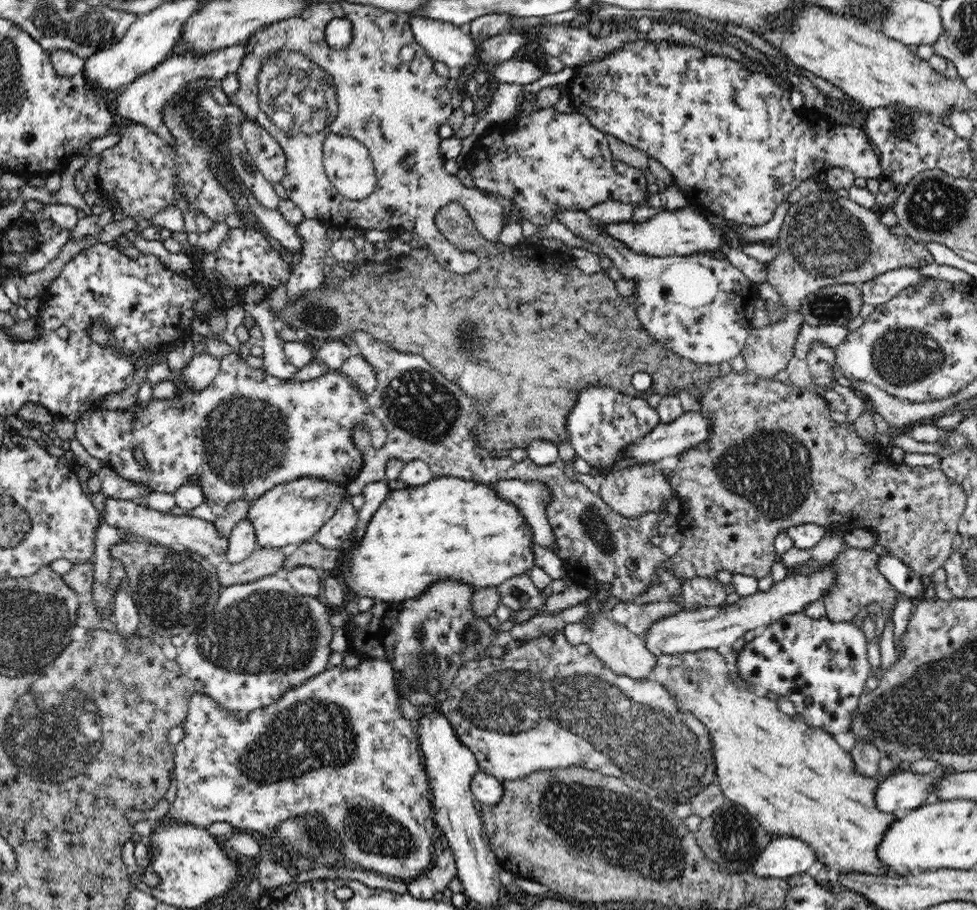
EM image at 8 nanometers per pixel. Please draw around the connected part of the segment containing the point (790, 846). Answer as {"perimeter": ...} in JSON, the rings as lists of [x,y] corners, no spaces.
{"perimeter":[[[774,837],[757,858],[751,872],[760,878],[788,879],[818,862],[814,849],[798,837]]]}

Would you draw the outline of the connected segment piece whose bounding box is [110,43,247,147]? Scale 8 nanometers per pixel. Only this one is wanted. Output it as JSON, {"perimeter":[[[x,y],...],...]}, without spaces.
{"perimeter":[[[247,43],[228,46],[228,48],[222,48],[222,50],[208,52],[208,54],[204,52],[200,56],[193,56],[193,54],[189,54],[189,51],[183,51],[180,54],[176,54],[176,56],[170,56],[160,64],[157,64],[152,70],[139,75],[134,82],[127,84],[125,88],[110,96],[112,109],[114,109],[114,113],[119,120],[134,121],[150,127],[168,145],[173,147],[173,136],[161,119],[162,107],[168,100],[174,97],[174,94],[178,95],[180,90],[190,82],[206,77],[221,80],[229,74],[235,73],[244,58],[246,47]]]}

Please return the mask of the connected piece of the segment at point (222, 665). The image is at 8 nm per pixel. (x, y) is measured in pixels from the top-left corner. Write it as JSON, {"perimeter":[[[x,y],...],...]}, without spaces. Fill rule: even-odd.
{"perimeter":[[[283,573],[223,587],[214,610],[185,637],[175,661],[199,694],[210,696],[229,714],[245,719],[256,708],[276,704],[290,688],[296,688],[329,669],[332,624],[328,619],[332,612],[320,600],[298,594]]]}

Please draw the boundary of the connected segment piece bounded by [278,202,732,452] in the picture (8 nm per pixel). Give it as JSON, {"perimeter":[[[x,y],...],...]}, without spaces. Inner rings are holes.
{"perimeter":[[[450,202],[442,210],[438,211],[436,218],[436,227],[438,231],[444,237],[448,238],[448,241],[452,242],[454,246],[457,246],[460,251],[471,251],[475,253],[480,261],[478,268],[472,273],[465,273],[464,275],[455,274],[454,272],[445,270],[434,257],[434,254],[429,250],[429,247],[414,248],[408,255],[395,255],[392,254],[387,258],[383,264],[388,264],[390,272],[388,272],[388,278],[378,278],[374,276],[374,280],[380,280],[382,284],[374,284],[374,292],[372,292],[372,264],[370,261],[365,265],[360,266],[358,270],[351,276],[345,279],[341,284],[335,285],[334,287],[318,287],[317,289],[302,293],[299,297],[296,297],[293,301],[287,303],[286,307],[278,314],[279,318],[284,321],[284,325],[290,326],[295,331],[304,330],[308,335],[308,340],[312,342],[320,341],[336,341],[336,340],[348,340],[353,331],[362,331],[368,333],[374,337],[376,341],[384,342],[390,347],[396,349],[398,352],[408,352],[408,354],[420,354],[422,358],[426,360],[434,367],[438,372],[442,372],[448,380],[454,380],[468,396],[472,396],[476,402],[476,414],[478,416],[477,424],[477,437],[479,444],[483,449],[487,451],[502,451],[512,450],[513,448],[527,449],[530,443],[534,440],[546,440],[553,442],[554,444],[560,444],[567,442],[568,431],[566,415],[570,412],[570,409],[574,406],[577,399],[577,394],[568,394],[568,388],[574,388],[576,392],[580,389],[585,389],[594,385],[606,385],[612,387],[616,391],[620,391],[625,395],[632,395],[638,399],[647,399],[652,394],[660,394],[665,397],[666,395],[676,395],[680,392],[681,388],[687,388],[690,394],[699,400],[703,395],[703,390],[707,387],[707,382],[714,377],[722,376],[729,373],[732,369],[731,362],[720,363],[717,365],[709,364],[698,364],[688,359],[676,356],[676,353],[670,352],[666,347],[660,346],[654,336],[651,336],[644,328],[641,327],[640,319],[636,317],[636,297],[633,295],[622,296],[618,293],[618,290],[614,286],[614,280],[610,279],[610,276],[605,272],[601,273],[584,273],[579,270],[573,264],[572,258],[566,253],[553,253],[550,254],[544,246],[538,246],[538,260],[524,260],[524,258],[518,258],[514,252],[516,248],[514,245],[508,246],[506,244],[500,244],[500,242],[486,241],[476,229],[472,218],[469,216],[469,212],[465,210],[465,207],[458,202]],[[456,328],[468,328],[468,330],[476,330],[476,338],[474,340],[462,340],[460,338],[460,330]],[[636,372],[648,372],[652,377],[652,386],[647,391],[638,391],[632,386],[632,375]]]}

